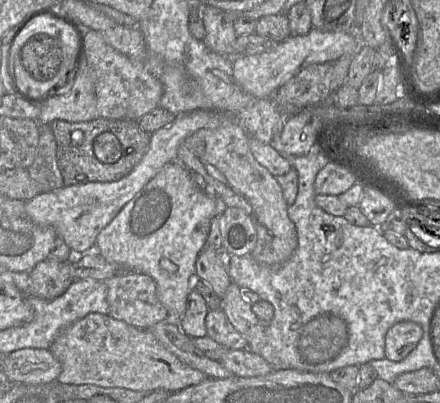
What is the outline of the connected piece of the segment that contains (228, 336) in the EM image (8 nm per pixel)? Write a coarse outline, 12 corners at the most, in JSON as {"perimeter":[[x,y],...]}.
{"perimeter":[[222,309],[209,310],[207,336],[227,349],[242,350],[247,340]]}

